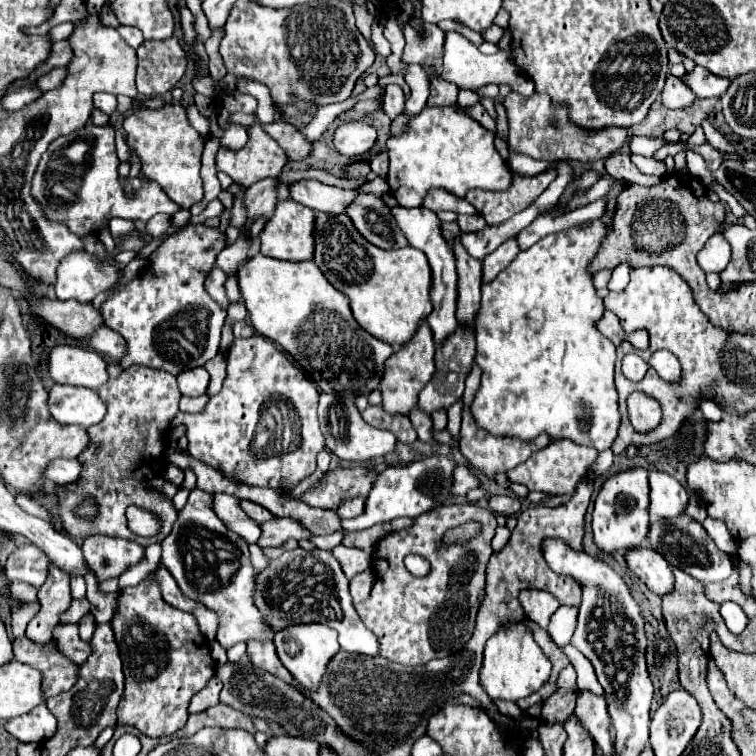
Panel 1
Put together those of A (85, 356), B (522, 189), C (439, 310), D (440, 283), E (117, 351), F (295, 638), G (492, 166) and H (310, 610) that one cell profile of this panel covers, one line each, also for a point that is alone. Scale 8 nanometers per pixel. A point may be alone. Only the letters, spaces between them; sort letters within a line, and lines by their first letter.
A
B
C D
E
F
G
H

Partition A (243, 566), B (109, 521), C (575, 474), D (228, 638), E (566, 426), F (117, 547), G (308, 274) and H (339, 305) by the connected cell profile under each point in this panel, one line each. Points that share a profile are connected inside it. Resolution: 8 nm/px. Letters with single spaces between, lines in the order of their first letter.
A D
B
C
E
F
G H

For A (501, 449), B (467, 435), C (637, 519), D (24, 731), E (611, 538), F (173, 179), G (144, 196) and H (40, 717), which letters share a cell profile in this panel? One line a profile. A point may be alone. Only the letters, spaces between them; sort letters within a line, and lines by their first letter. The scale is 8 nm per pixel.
A B
C E
D H
F
G

